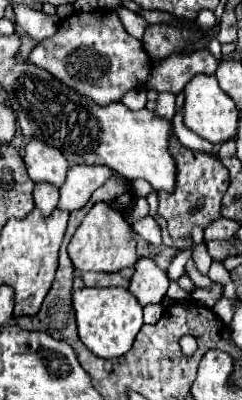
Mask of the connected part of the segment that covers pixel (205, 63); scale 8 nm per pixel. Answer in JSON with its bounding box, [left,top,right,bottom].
[147,49,219,95]

